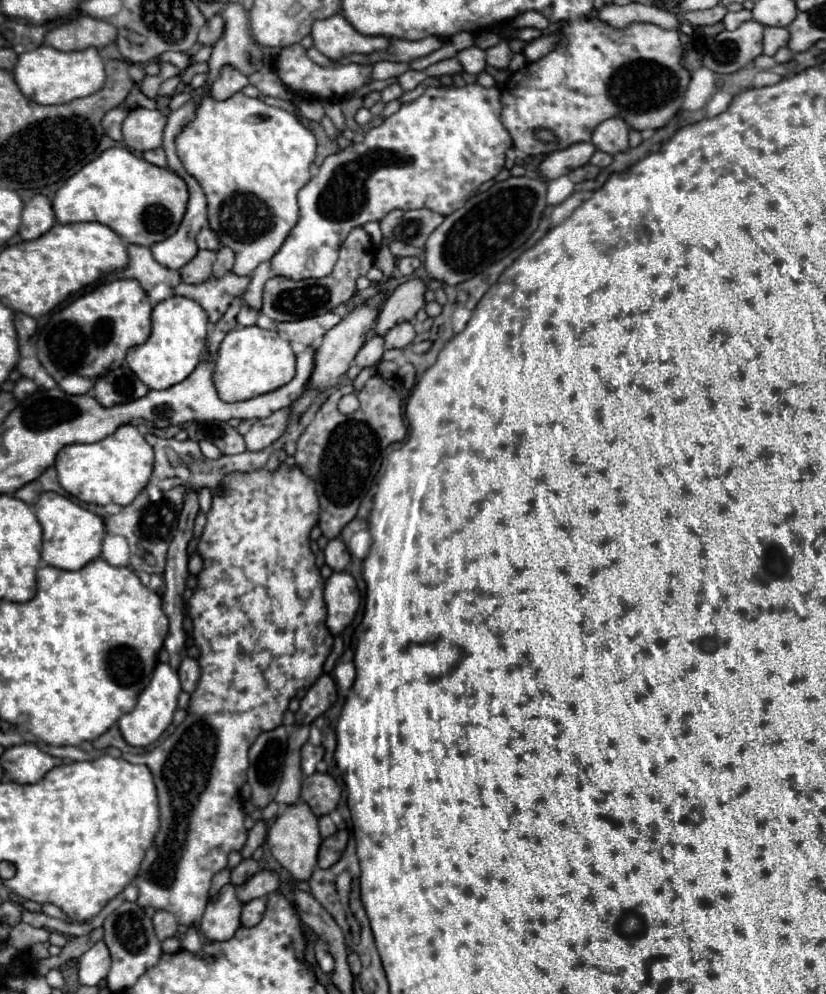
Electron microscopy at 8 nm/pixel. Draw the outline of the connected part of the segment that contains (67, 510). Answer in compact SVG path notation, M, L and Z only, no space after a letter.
M43 492L37 504L33 506L33 510L43 528L41 558L45 564L61 570L81 570L87 562L95 560L101 554L105 528L103 528L103 520L93 512L81 508L79 504L55 492Z

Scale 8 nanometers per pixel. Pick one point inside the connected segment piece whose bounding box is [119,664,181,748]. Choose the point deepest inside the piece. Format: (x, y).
(157, 703)

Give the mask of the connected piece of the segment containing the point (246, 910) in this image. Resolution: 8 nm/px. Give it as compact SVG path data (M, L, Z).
M251 900L251 904L243 906L243 914L241 914L241 926L245 928L253 928L261 922L263 912L267 908L267 900Z

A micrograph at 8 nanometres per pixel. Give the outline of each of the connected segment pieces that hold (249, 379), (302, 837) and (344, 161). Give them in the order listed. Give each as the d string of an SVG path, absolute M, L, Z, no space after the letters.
M259 326L231 330L223 338L215 360L213 382L219 398L223 402L249 400L287 384L295 376L295 357L298 355L291 344L275 330L263 330Z
M299 802L293 804L291 808L285 808L281 816L271 824L269 834L267 834L267 846L271 854L277 858L277 862L299 882L307 882L313 874L313 868L317 864L317 852L321 846L321 836L317 828L317 818L313 812L307 808L307 804Z
M441 78L441 82L441 88L429 86L411 104L401 104L393 116L385 118L377 128L365 132L365 140L361 144L351 144L323 160L319 174L299 190L299 222L269 262L275 276L295 282L307 278L325 278L333 272L339 258L339 248L347 238L347 232L353 228L371 220L379 222L395 208L431 208L433 212L449 216L455 212L455 208L461 208L483 182L493 180L501 172L505 164L505 152L513 146L513 142L501 124L499 88L485 88L481 84L455 88L451 78Z

